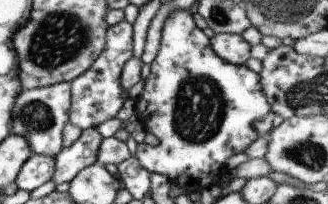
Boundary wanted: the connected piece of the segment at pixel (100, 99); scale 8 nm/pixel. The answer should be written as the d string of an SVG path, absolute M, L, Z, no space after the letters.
M122 21L109 28L107 45L101 57L81 77L73 80L71 122L83 131L94 129L112 118L118 116L122 106L128 100L128 93L122 82L125 64L134 54L135 26L130 22Z

